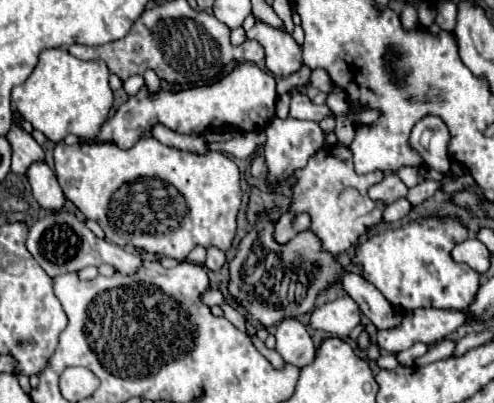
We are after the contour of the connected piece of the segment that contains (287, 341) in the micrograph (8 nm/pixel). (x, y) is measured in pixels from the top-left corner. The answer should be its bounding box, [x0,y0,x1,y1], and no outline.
[275,318,315,368]

